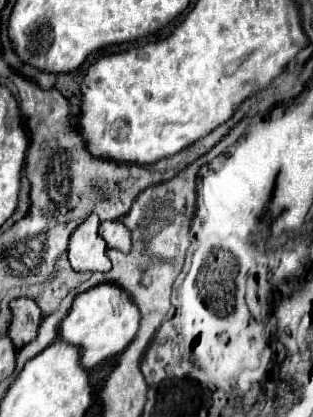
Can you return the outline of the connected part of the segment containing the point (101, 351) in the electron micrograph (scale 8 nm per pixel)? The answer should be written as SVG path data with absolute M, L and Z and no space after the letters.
M100 284L74 298L70 312L58 324L58 338L80 348L80 364L82 368L90 370L102 360L118 356L136 336L138 328L138 308L134 308L130 296L126 296L126 292L122 292L122 288L118 288L116 284Z

